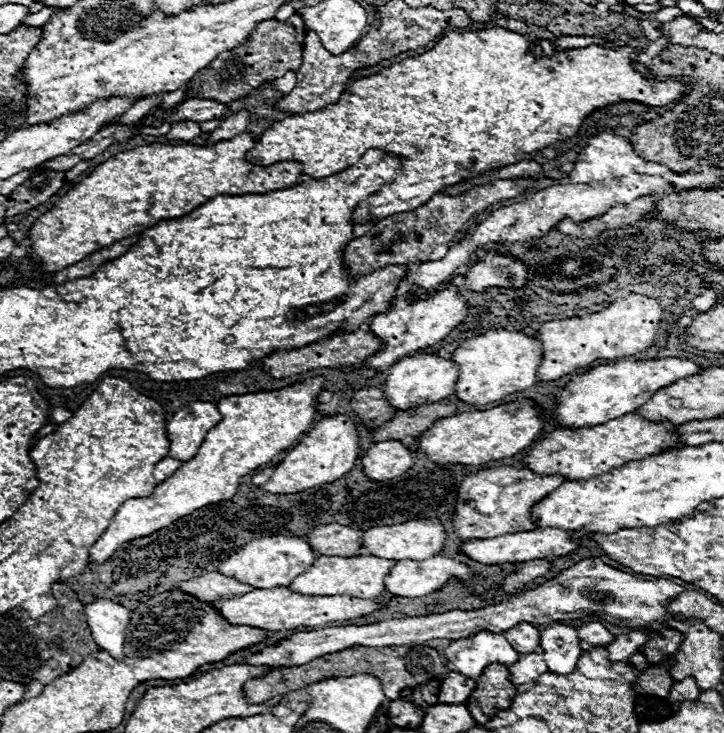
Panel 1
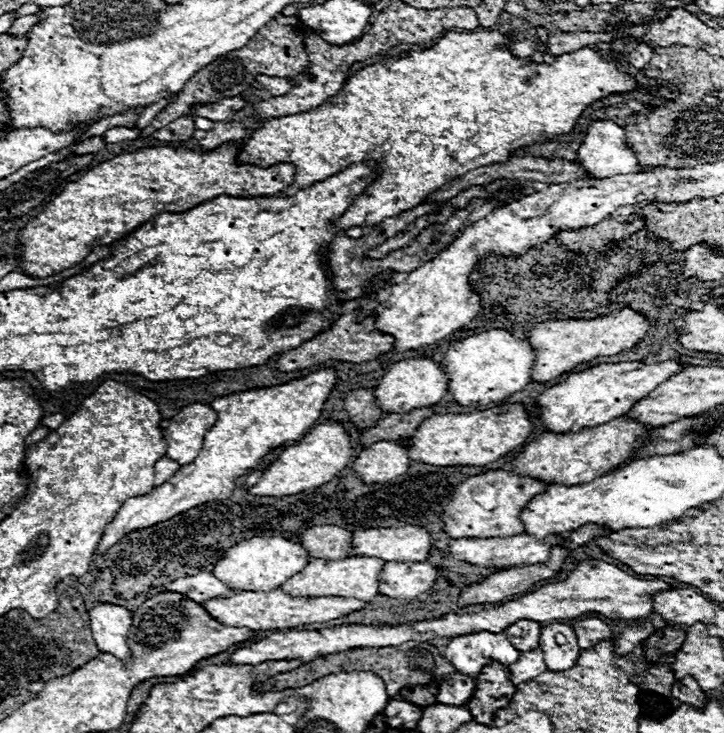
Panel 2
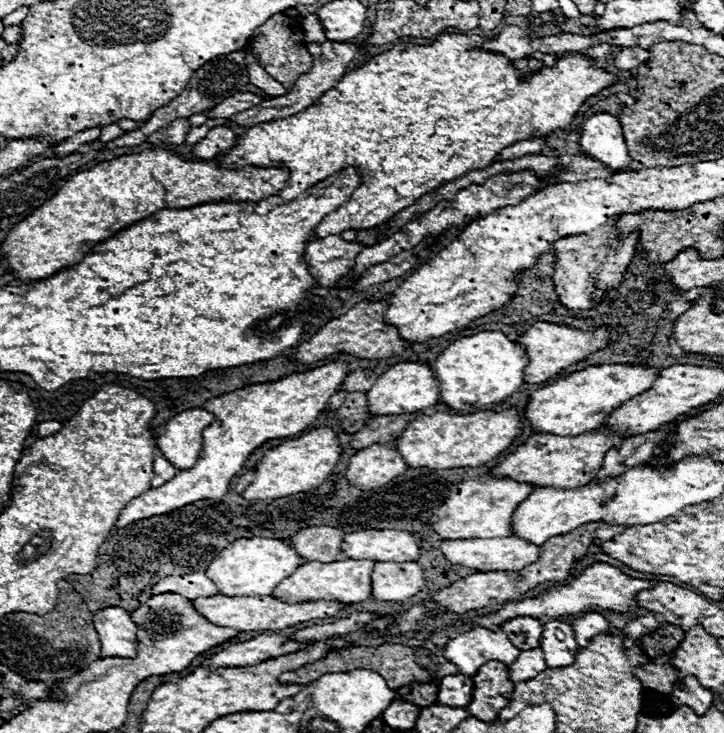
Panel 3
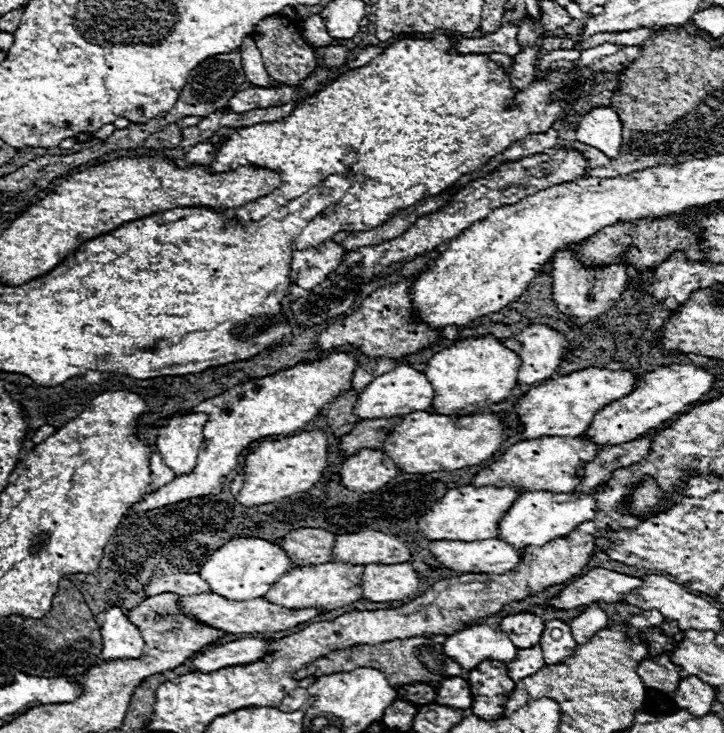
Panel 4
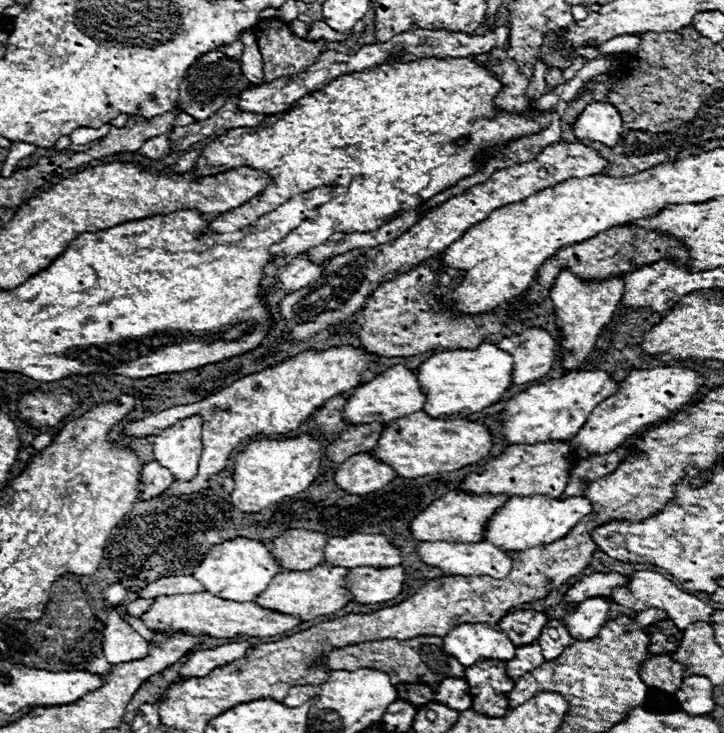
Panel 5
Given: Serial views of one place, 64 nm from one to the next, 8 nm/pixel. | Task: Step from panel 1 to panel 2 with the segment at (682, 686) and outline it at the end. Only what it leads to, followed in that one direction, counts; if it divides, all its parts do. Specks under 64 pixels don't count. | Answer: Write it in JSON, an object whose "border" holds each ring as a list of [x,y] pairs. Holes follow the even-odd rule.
{"border":[[[686,676],[682,680],[676,680],[672,686],[672,698],[676,698],[680,704],[690,704],[694,708],[704,708],[708,702],[706,692],[698,686],[696,678]]]}

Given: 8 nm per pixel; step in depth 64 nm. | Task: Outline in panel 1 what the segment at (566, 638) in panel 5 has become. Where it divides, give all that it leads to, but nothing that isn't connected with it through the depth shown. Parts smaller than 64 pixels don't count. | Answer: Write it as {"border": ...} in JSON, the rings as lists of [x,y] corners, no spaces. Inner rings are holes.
{"border":[[[552,624],[540,634],[540,648],[544,652],[544,660],[550,672],[554,674],[568,674],[576,668],[578,658],[582,656],[578,634],[572,626]],[[556,640],[562,640],[558,646]]]}

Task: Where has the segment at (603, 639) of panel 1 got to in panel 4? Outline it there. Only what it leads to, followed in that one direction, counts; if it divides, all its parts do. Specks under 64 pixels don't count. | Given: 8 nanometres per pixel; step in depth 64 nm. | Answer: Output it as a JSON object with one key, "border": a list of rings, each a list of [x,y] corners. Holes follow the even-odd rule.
{"border":[[[598,604],[586,606],[580,616],[570,620],[570,630],[572,630],[572,636],[578,644],[586,644],[588,640],[592,640],[592,636],[598,630],[602,630],[606,626],[608,626],[608,616]]]}

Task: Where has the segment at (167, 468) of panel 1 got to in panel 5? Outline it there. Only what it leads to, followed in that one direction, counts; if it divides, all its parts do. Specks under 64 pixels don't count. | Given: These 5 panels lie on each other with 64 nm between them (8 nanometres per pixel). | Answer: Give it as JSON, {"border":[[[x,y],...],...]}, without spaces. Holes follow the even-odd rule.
{"border":[[[154,460],[154,462],[150,462],[150,464],[146,464],[142,468],[140,482],[142,482],[144,488],[142,488],[140,496],[138,496],[138,500],[152,500],[152,498],[160,496],[162,492],[166,492],[168,488],[172,488],[174,476],[166,468],[156,464],[156,460]]]}

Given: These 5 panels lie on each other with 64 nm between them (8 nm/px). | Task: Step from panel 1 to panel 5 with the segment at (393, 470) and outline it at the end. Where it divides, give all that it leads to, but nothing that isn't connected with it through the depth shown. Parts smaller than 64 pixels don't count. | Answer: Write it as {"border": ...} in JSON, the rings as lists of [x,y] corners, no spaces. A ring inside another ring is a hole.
{"border":[[[354,454],[338,466],[334,482],[348,494],[364,496],[368,492],[378,492],[394,476],[392,468],[380,464],[370,454]]]}

